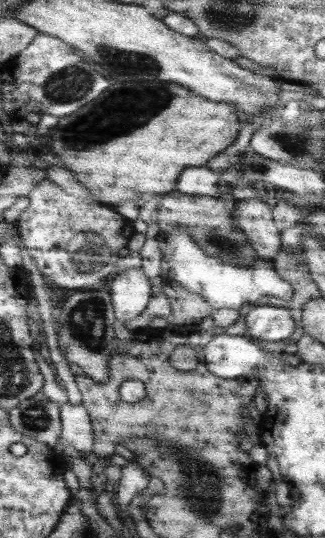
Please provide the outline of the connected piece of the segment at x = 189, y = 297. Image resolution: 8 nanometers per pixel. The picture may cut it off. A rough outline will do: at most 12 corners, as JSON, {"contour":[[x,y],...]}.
{"contour":[[174,281],[161,287],[172,326],[197,324],[211,314],[200,295]]}

